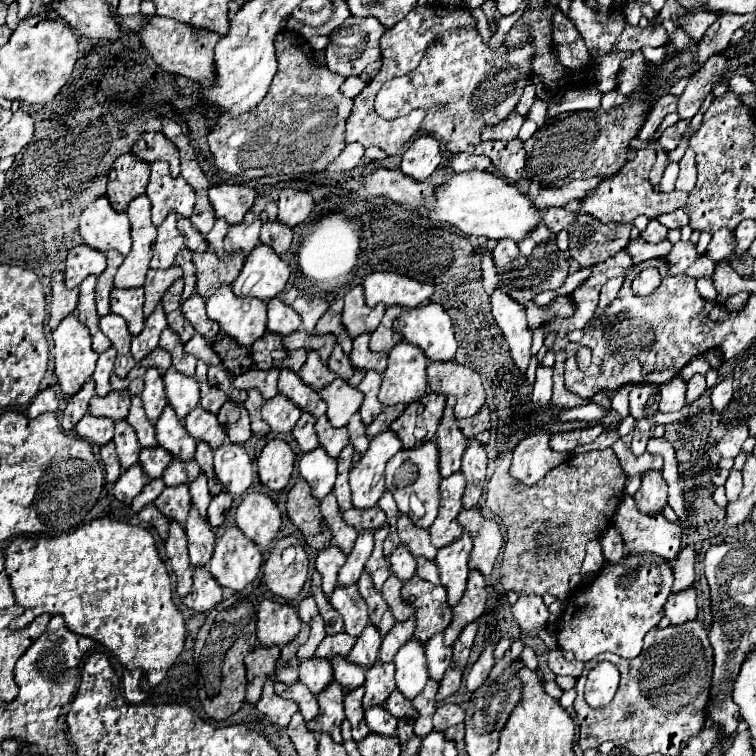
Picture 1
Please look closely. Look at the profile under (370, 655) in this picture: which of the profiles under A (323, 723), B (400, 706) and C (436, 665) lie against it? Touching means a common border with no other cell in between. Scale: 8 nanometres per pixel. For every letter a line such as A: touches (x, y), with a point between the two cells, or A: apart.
A: apart
B: apart
C: apart

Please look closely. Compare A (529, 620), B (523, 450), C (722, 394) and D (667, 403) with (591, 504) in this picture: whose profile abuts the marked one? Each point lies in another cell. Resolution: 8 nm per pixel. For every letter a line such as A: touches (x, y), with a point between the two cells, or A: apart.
A: touches (531, 593)
B: touches (540, 479)
C: apart
D: apart

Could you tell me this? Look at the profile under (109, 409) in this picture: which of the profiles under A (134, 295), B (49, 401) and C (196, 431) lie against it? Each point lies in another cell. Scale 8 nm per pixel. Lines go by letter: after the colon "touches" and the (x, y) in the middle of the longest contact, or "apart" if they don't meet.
A: apart
B: apart
C: apart

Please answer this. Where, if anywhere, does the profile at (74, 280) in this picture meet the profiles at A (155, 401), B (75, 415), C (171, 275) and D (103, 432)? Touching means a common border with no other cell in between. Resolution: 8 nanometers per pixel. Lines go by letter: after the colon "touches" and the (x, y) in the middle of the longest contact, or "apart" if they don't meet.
A: apart
B: apart
C: apart
D: apart

